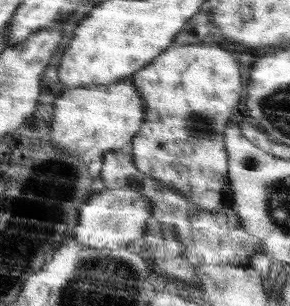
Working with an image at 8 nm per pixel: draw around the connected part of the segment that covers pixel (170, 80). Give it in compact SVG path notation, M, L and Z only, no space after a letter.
M219 45L171 47L129 78L145 101L144 122L129 143L136 168L144 175L158 179L165 187L178 191L195 205L218 209L224 203L230 185L224 133L229 117L241 99L239 61Z

